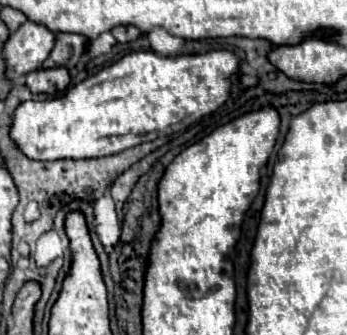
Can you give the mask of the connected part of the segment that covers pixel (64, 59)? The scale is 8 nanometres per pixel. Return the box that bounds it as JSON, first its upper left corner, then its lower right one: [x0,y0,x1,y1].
[43,33,87,69]

